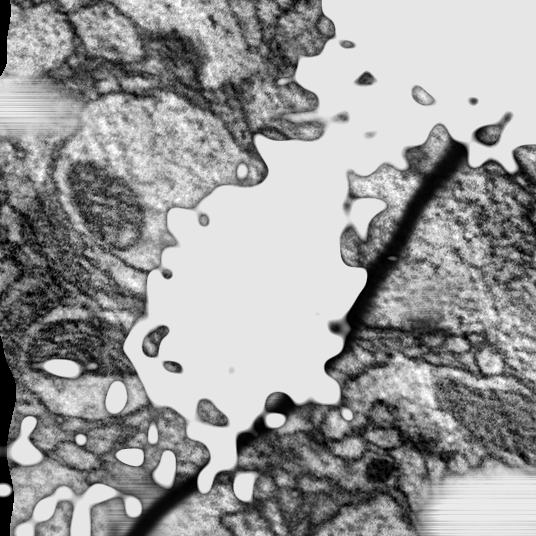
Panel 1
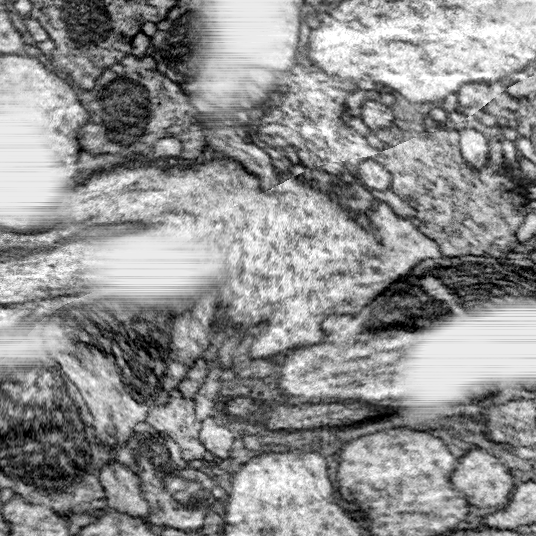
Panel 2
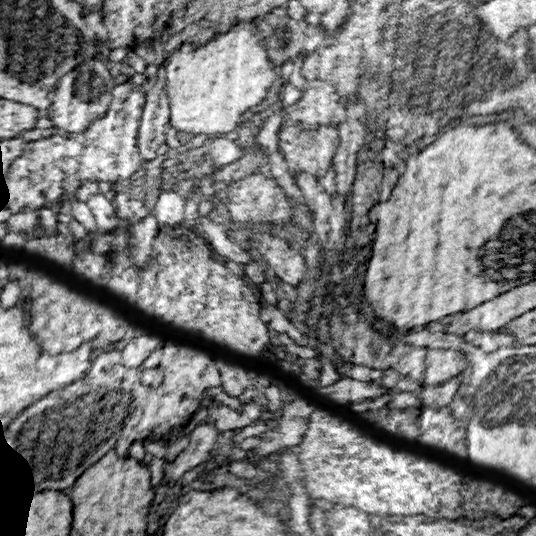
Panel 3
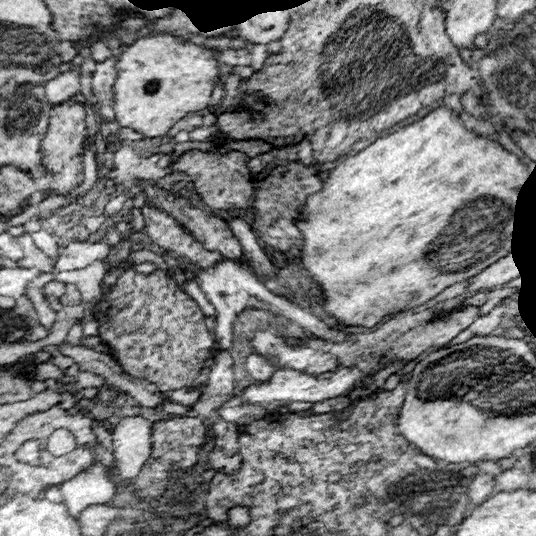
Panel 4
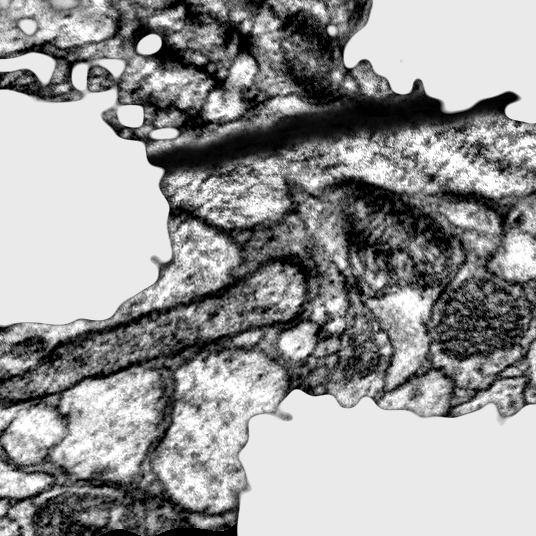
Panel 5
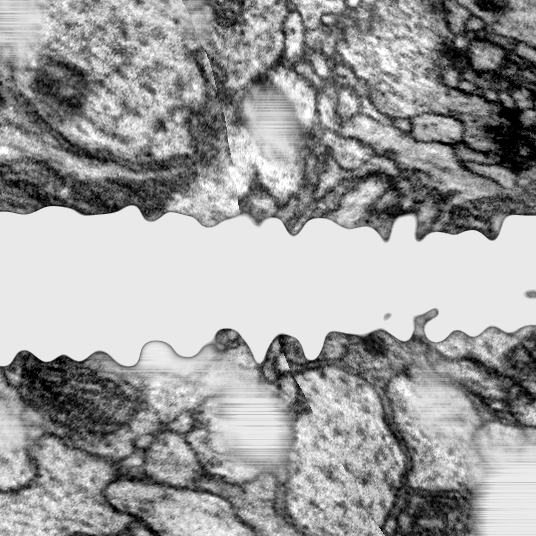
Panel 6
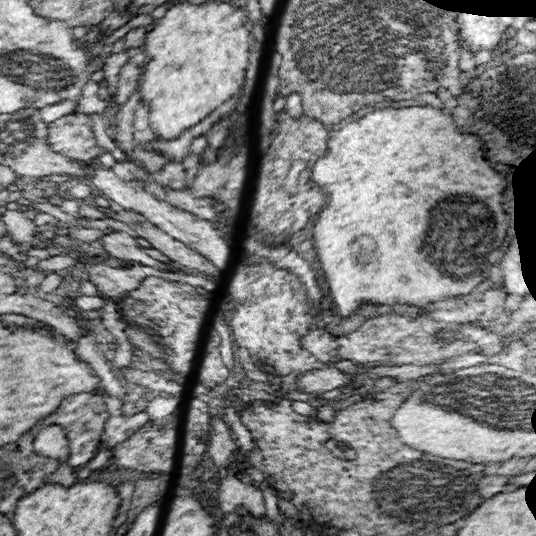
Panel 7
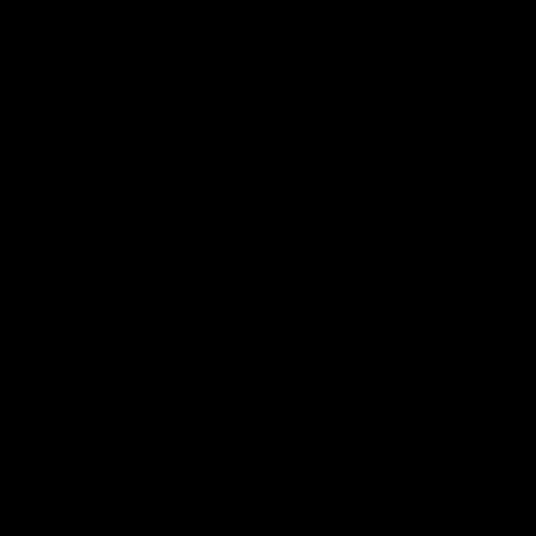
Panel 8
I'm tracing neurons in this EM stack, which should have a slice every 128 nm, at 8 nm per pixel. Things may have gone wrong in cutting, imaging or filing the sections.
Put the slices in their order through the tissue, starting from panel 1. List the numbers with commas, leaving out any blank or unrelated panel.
1, 3, 4, 7, 6, 2, 5

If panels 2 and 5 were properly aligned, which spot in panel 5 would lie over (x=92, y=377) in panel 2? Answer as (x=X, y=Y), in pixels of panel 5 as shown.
(x=413, y=283)

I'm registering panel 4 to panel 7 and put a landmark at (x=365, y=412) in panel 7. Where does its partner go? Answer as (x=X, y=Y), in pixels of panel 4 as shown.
(x=384, y=406)

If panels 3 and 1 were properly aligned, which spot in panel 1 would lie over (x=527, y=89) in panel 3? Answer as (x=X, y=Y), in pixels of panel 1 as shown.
(x=112, y=50)

